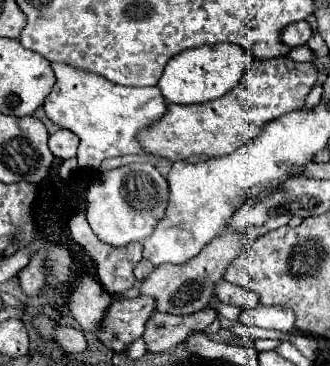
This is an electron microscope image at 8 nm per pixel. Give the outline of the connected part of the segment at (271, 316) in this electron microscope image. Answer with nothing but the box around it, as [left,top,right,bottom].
[242,306,296,332]

